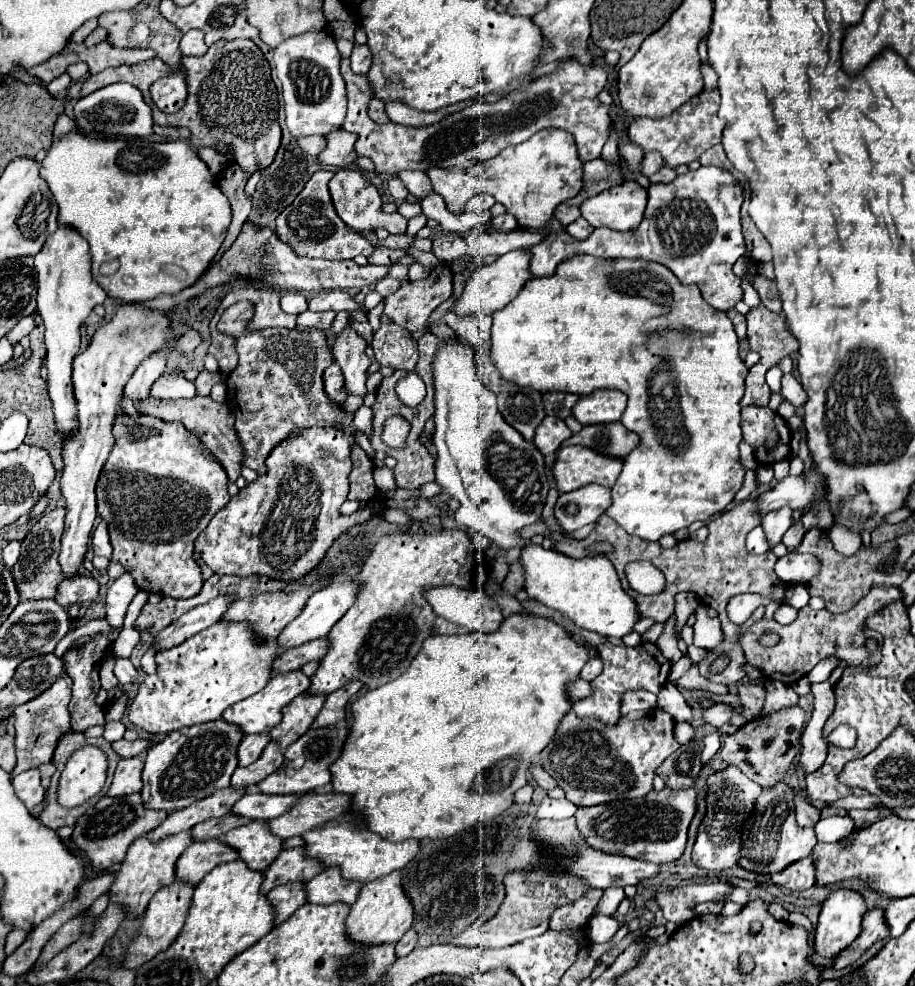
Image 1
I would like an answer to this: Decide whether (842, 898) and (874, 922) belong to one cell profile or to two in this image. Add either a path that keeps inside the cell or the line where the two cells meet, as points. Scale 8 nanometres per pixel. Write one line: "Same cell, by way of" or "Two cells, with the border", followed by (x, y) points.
Two cells, with the border (833, 966), (834, 958), (844, 948), (846, 948), (846, 946), (849, 946), (858, 937), (858, 934), (861, 932), (862, 920), (866, 917), (867, 912)

